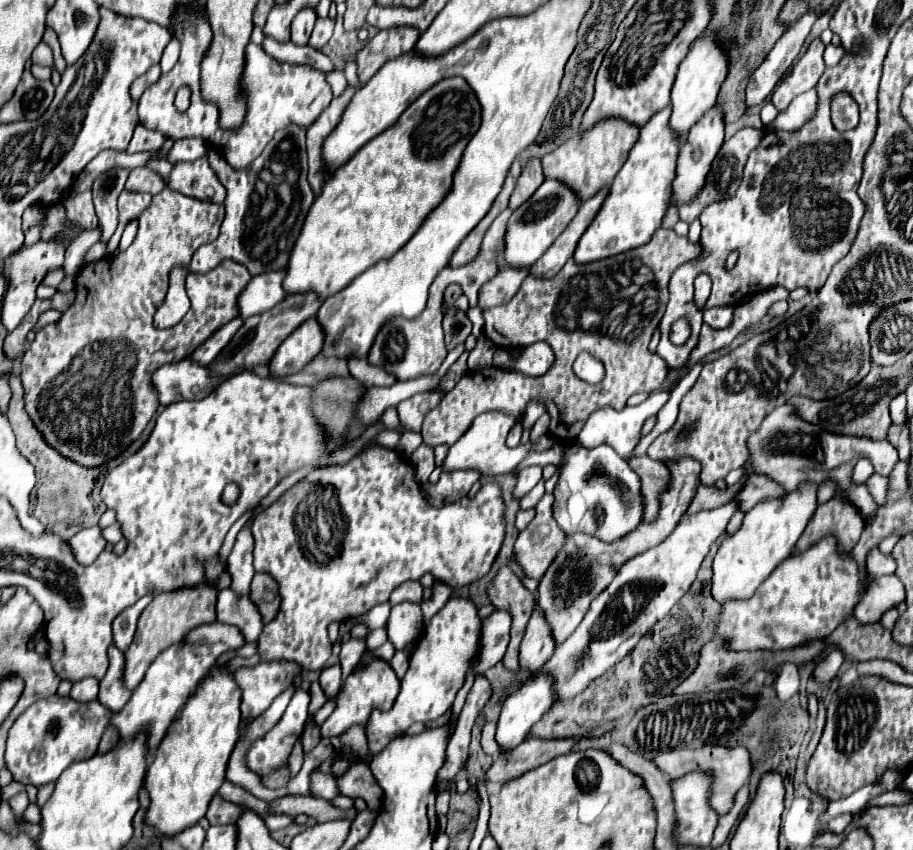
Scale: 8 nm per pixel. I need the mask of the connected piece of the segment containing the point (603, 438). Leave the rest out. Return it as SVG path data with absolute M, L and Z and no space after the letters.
M653 391L641 405L637 407L623 407L623 409L611 409L611 407L603 407L603 409L597 409L595 413L591 413L591 417L585 421L581 433L579 433L579 441L587 447L593 447L593 445L599 445L599 443L609 443L617 453L619 457L623 459L629 459L635 445L639 443L639 437L641 437L641 427L643 423L657 415L659 409L669 401L671 393L669 391Z

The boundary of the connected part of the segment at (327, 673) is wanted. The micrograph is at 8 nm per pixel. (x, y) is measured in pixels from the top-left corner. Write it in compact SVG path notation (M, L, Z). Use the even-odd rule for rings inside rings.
M329 665L321 671L319 683L323 687L323 691L327 693L327 697L335 697L339 691L339 683L341 683L341 667L339 665Z

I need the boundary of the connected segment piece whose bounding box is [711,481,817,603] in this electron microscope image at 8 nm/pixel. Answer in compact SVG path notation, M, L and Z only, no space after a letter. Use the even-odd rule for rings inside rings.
M799 483L795 491L773 499L759 501L745 513L737 533L727 535L713 561L713 597L723 603L729 599L753 597L757 587L773 573L773 569L793 553L805 525L817 509L817 483Z

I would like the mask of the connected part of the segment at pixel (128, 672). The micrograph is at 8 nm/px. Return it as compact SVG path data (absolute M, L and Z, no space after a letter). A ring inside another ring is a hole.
M199 583L199 585L179 587L173 593L155 595L155 599L141 613L135 639L133 639L131 647L127 649L127 653L125 653L125 687L127 689L133 691L139 685L145 671L149 669L149 665L153 663L153 659L161 651L165 651L167 647L171 647L175 643L181 643L183 637L191 629L217 619L217 615L215 615L217 593L219 593L219 589L217 589L215 583Z

